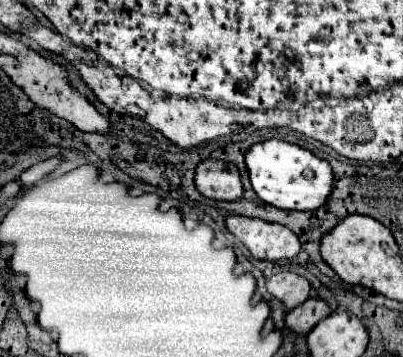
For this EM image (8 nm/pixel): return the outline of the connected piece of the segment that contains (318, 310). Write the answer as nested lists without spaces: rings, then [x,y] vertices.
[[[310,298],[302,306],[298,306],[286,314],[286,328],[296,336],[308,334],[320,320],[330,316],[330,312],[332,310],[328,308],[328,304],[324,300]]]

